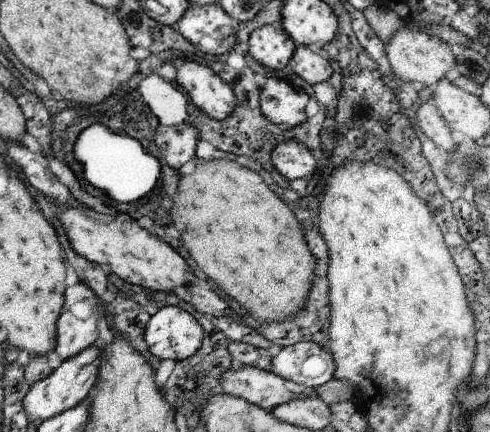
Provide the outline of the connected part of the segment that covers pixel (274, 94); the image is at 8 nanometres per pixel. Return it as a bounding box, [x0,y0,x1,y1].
[259,78,309,128]

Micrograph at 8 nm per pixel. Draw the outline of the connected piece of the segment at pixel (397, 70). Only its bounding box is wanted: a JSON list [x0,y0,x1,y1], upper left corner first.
[385,26,455,88]

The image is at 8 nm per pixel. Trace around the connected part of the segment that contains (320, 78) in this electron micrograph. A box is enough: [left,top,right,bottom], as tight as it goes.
[289,46,333,86]

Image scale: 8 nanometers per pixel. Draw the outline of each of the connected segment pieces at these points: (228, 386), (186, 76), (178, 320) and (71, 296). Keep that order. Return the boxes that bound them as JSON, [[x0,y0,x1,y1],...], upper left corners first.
[[219,364,317,412],[167,58,235,120],[143,304,203,362],[55,282,107,362]]

